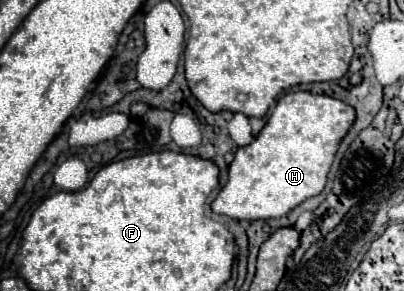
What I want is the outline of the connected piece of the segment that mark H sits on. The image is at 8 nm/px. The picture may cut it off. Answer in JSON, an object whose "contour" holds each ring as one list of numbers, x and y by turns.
{"contour":[[288,92,282,96,272,110,268,122,260,130,260,134,246,146,238,148,234,154,234,160,228,166,228,182,218,192,214,202,210,204,212,212,234,218,234,220,270,220,286,216,292,208,302,204,304,200,320,194,326,184,326,176,330,172,330,166,334,162,334,154,338,150,338,144,346,136,348,128,352,126,356,118,354,108,350,108,346,102,330,98,326,94,310,94,310,92]]}

